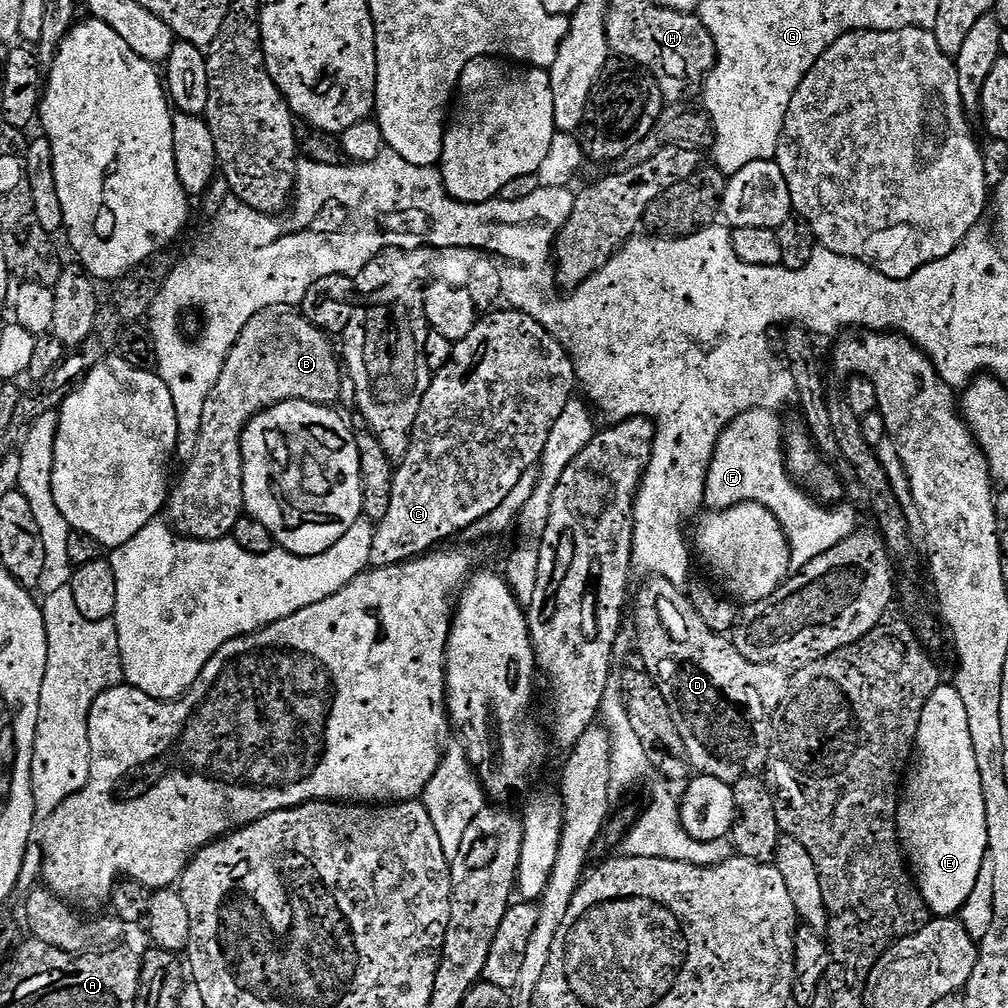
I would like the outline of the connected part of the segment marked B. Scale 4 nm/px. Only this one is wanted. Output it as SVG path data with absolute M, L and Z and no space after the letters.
M261 314L254 318L250 318L241 334L238 335L237 341L234 342L233 348L226 358L225 365L222 366L222 374L218 377L218 382L214 383L214 388L210 392L209 397L206 398L206 404L202 411L202 426L197 440L197 456L193 458L192 462L187 465L183 470L184 477L180 481L175 481L174 487L171 489L166 505L166 516L170 521L171 527L175 529L181 537L190 540L222 540L233 535L232 532L236 528L236 523L240 520L240 515L245 515L246 509L244 507L244 463L242 462L242 450L240 443L242 442L242 434L244 427L248 425L250 420L253 420L259 412L265 412L268 408L273 408L275 404L280 404L284 400L305 400L317 406L332 406L340 400L340 386L342 383L342 364L338 359L337 349L332 349L332 344L327 335L321 332L320 329L312 327L307 322L299 322L300 324L292 325L287 324L284 320L275 320L275 315Z

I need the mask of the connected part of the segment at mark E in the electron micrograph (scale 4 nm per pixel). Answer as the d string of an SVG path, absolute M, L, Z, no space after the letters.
M941 686L934 690L934 694L930 694L922 710L914 752L914 767L903 781L900 806L896 810L896 831L900 833L900 847L914 873L916 886L929 913L936 918L952 918L970 898L979 872L988 860L982 774L978 770L978 758L974 758L974 742L970 738L970 722L966 722L966 706L955 687Z

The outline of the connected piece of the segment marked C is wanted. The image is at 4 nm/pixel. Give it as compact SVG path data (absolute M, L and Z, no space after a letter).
M492 310L477 319L466 338L455 341L446 366L435 369L412 427L409 452L395 465L386 516L375 525L370 565L385 568L431 553L443 540L459 537L478 518L498 510L522 474L539 465L547 438L577 387L576 367L560 342L524 312Z

